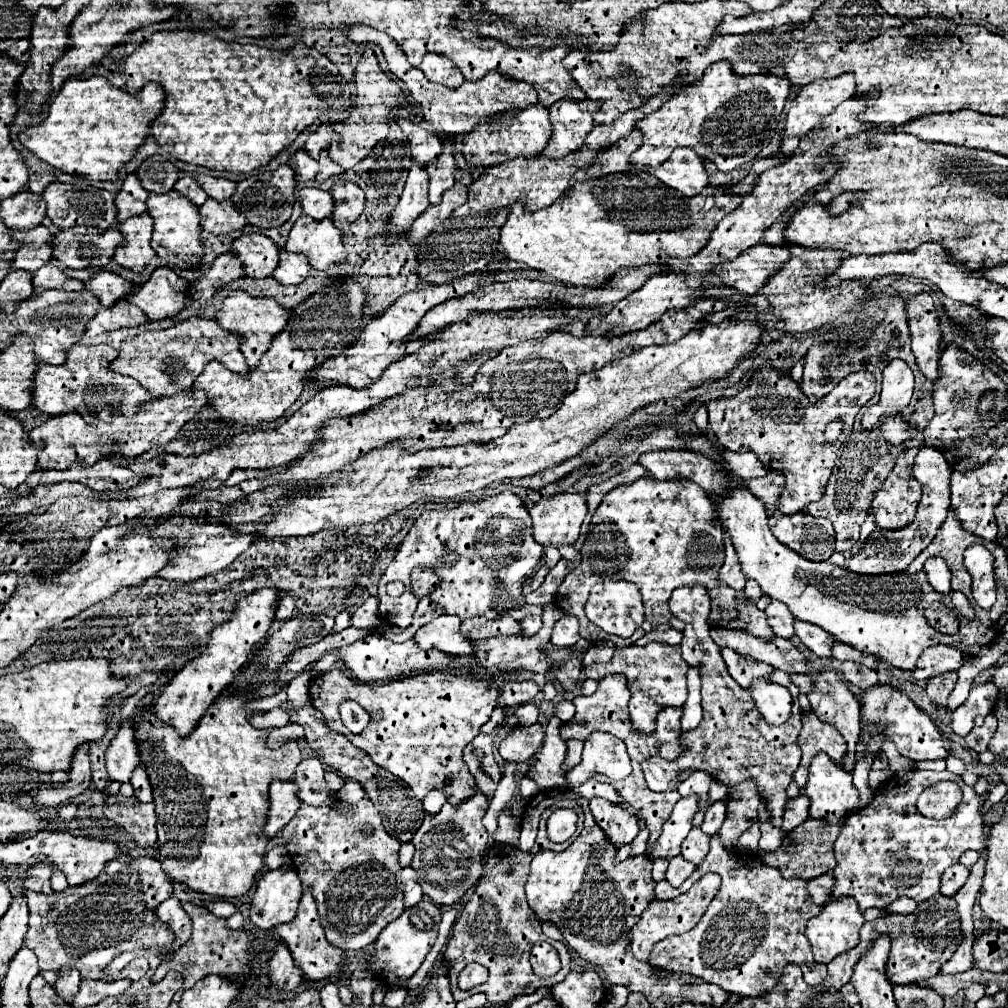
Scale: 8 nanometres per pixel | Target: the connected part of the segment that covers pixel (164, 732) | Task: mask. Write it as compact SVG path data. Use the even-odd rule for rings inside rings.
M279 681L266 686L248 688L248 692L222 692L220 698L208 708L204 718L198 722L188 738L176 734L172 726L156 720L148 710L136 726L136 740L140 760L148 770L154 804L158 814L158 844L156 856L164 866L164 872L194 892L204 892L218 898L244 896L256 880L256 874L264 868L264 854L268 852L268 836L264 834L264 824L268 818L268 786L274 778L292 780L296 766L300 764L298 742L288 742L278 750L266 746L270 730L256 730L248 722L248 710L244 710L246 698L273 696L282 689Z

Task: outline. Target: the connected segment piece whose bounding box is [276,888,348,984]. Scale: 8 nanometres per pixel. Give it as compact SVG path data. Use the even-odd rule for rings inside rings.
M306 888L304 894L302 894L302 900L300 900L296 918L294 918L290 924L276 926L276 930L278 930L278 934L282 936L282 940L286 942L288 950L292 952L292 958L294 958L296 966L298 966L300 972L302 972L302 978L304 978L306 982L310 982L310 984L312 984L312 982L320 982L320 980L332 978L334 974L338 974L338 972L344 968L344 964L346 964L346 960L348 960L348 956L346 956L344 950L334 948L334 946L326 940L324 928L320 926L316 902L314 902L314 898L312 898L312 894L310 894L308 888Z

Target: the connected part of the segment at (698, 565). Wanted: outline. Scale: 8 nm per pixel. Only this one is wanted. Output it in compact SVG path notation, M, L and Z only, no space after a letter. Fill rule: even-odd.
M640 478L630 486L614 488L594 512L580 552L582 564L564 578L554 602L564 614L578 618L580 636L588 642L612 640L612 636L596 624L586 622L584 614L588 592L600 580L626 580L636 584L644 598L646 620L652 626L670 624L676 630L682 630L684 622L670 614L668 600L680 586L704 586L710 590L712 600L712 628L744 630L768 642L776 638L768 626L766 614L756 610L754 604L748 604L742 590L732 590L718 580L718 572L724 564L724 532L710 496L694 482Z

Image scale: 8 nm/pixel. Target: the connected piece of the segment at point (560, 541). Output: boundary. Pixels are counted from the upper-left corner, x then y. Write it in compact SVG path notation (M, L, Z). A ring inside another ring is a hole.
M558 494L552 498L542 498L540 502L528 506L528 512L534 522L534 530L532 530L534 540L542 546L552 544L552 546L560 548L564 544L570 544L570 546L576 544L576 540L580 536L580 526L588 512L588 506L586 506L584 496L580 496L580 494Z

